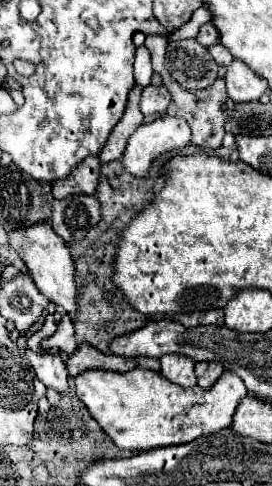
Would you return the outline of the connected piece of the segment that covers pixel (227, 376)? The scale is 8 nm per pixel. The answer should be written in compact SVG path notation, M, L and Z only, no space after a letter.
M132 369L130 373L110 373L110 371L86 371L80 373L76 379L76 395L86 405L90 415L96 419L96 423L108 433L108 437L114 441L118 449L152 449L152 447L172 447L172 445L184 445L190 443L202 435L212 435L216 431L222 431L230 427L232 415L238 407L238 401L246 395L246 387L242 379L230 371L224 371L222 377L214 383L210 389L202 387L190 387L184 389L180 385L170 383L160 373L148 369Z

